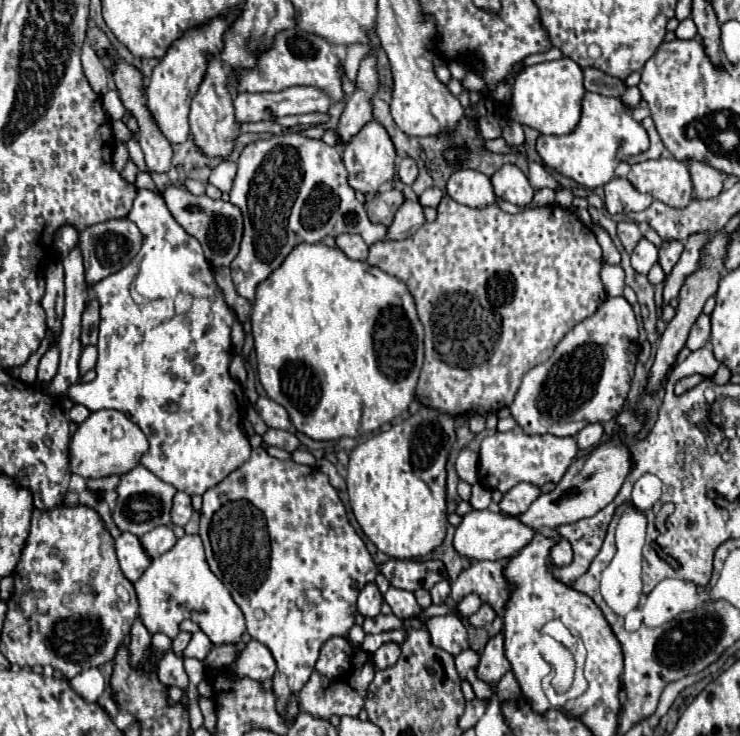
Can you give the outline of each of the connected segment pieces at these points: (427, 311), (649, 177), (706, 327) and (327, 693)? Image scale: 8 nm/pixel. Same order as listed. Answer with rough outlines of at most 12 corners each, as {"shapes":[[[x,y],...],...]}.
{"shapes":[[[445,194],[367,264],[425,328],[417,400],[513,402],[605,302],[601,248],[557,204]],[[675,158],[633,164],[639,192],[683,208],[693,198],[689,170]],[[701,314],[691,328],[687,348],[699,350],[711,336],[709,316]],[[331,638],[299,692],[299,708],[357,716],[371,654]]]}

